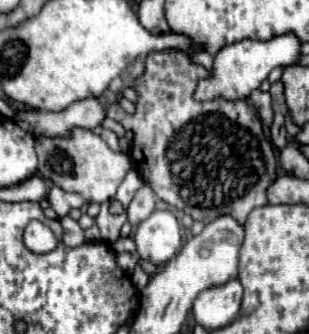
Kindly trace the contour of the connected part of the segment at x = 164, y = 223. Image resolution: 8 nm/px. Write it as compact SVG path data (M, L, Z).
M153 211L135 229L133 241L137 243L137 253L141 259L153 265L165 265L181 249L181 227L171 211Z

